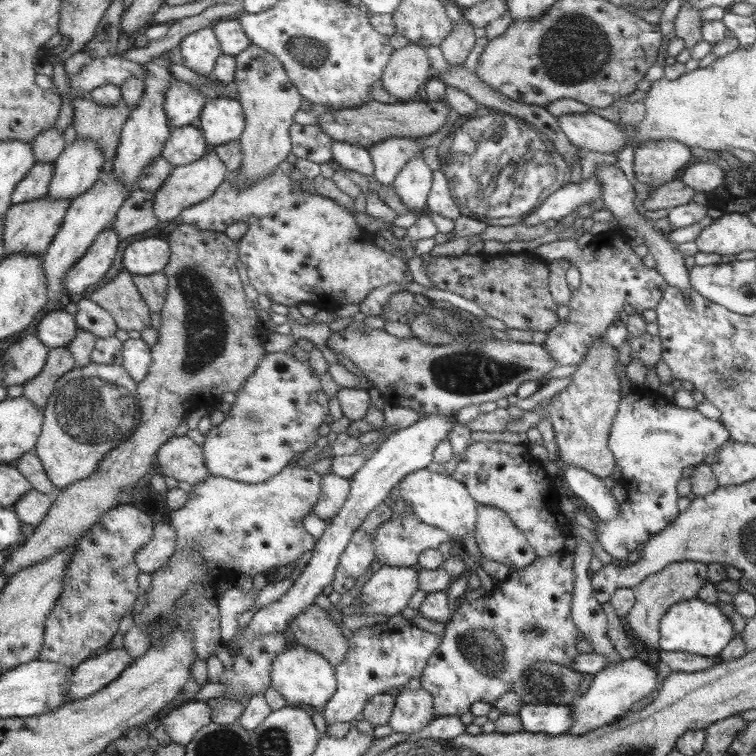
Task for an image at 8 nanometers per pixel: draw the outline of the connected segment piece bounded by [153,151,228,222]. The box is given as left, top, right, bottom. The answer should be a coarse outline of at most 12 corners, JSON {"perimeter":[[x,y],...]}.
{"perimeter":[[214,151],[173,166],[154,192],[157,221],[210,198],[227,165]]}

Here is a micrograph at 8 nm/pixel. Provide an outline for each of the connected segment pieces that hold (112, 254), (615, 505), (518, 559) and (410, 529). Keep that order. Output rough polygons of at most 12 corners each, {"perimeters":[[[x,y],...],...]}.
{"perimeters":[[[114,228],[102,231],[68,272],[67,294],[102,280],[118,252]],[[562,467],[570,494],[588,505],[601,522],[620,517],[603,480],[586,469]],[[479,506],[486,559],[521,569],[538,558],[506,512]],[[416,515],[376,529],[383,566],[416,567],[424,551],[453,543]]]}

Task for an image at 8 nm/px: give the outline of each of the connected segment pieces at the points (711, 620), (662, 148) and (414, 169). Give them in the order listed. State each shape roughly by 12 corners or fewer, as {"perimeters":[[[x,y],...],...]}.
{"perimeters":[[[716,604],[672,607],[659,624],[661,650],[713,658],[735,631]],[[679,141],[634,149],[636,178],[648,195],[678,178],[692,150]],[[422,153],[408,159],[392,184],[413,211],[426,212],[434,171]]]}

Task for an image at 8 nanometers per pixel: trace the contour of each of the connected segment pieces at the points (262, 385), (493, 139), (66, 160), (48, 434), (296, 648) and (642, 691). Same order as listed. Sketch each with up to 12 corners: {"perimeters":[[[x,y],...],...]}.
{"perimeters":[[[262,362],[202,445],[211,476],[259,484],[321,438],[316,363]],[[479,105],[437,150],[462,214],[522,222],[572,184],[534,124]],[[94,142],[66,145],[52,163],[49,198],[74,200],[107,160]],[[118,364],[67,372],[35,450],[57,491],[88,479],[139,427]],[[290,643],[271,686],[288,704],[324,708],[338,690],[330,661]],[[637,657],[594,675],[571,704],[568,733],[615,723],[659,687],[656,668]]]}

